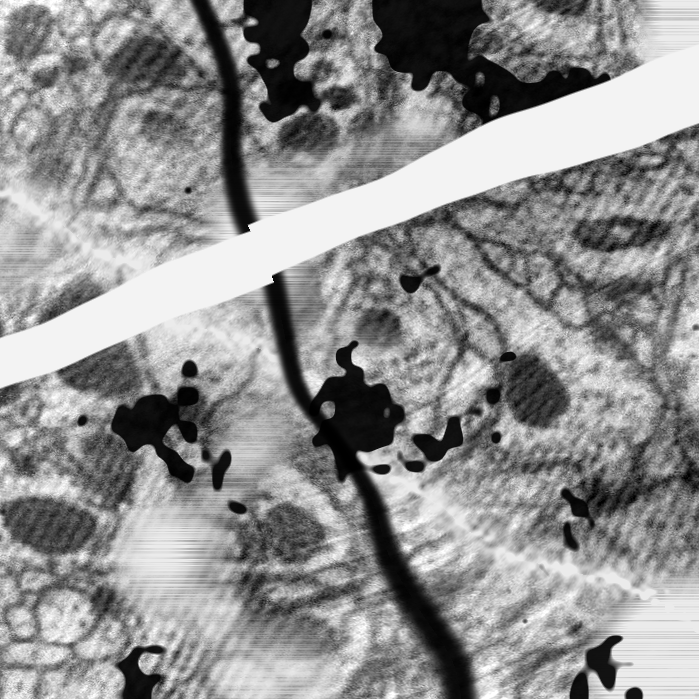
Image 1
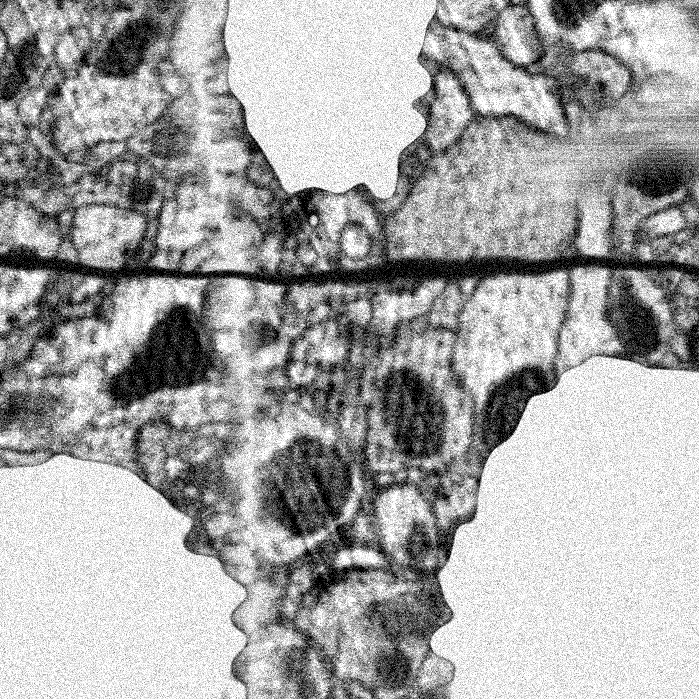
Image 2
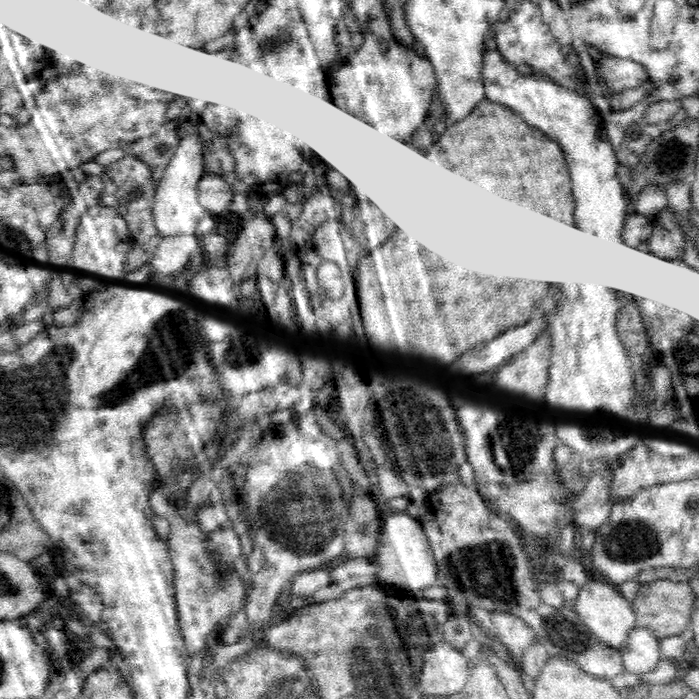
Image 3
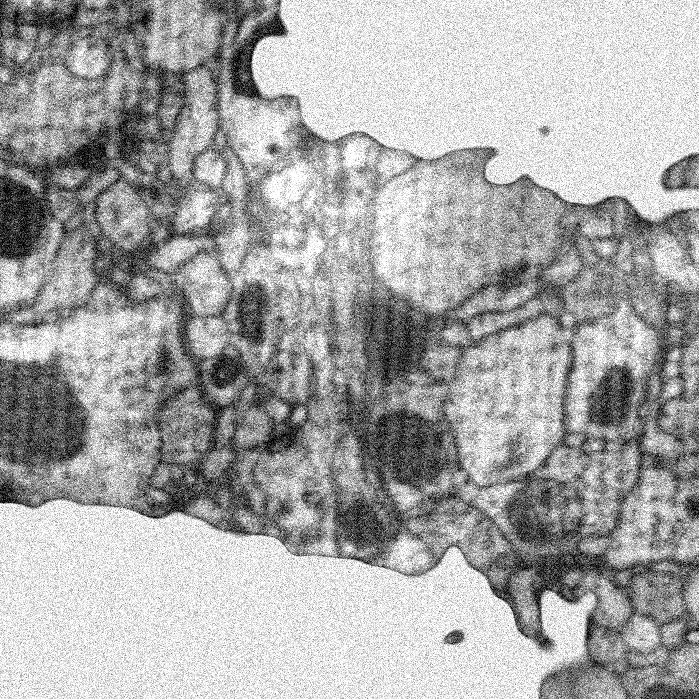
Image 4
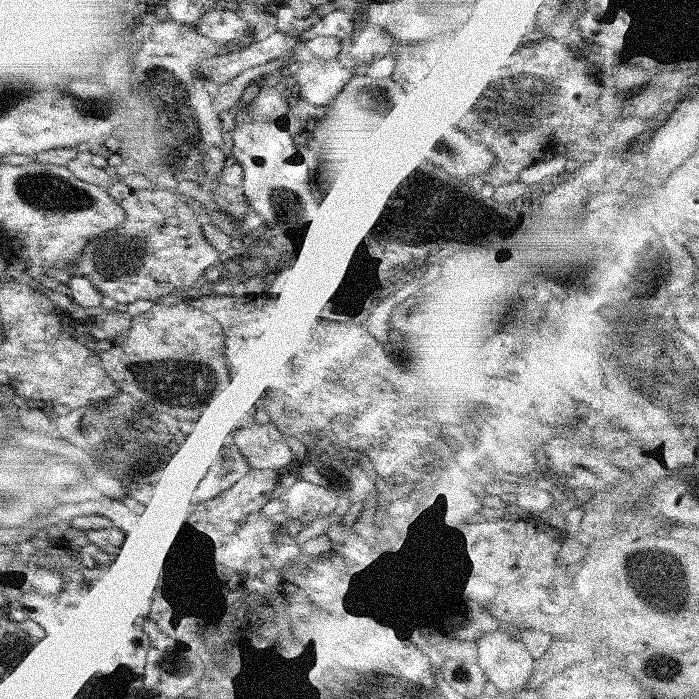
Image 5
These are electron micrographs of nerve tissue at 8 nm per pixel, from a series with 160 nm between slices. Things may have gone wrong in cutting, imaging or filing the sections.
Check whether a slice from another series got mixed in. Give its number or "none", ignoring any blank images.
5

